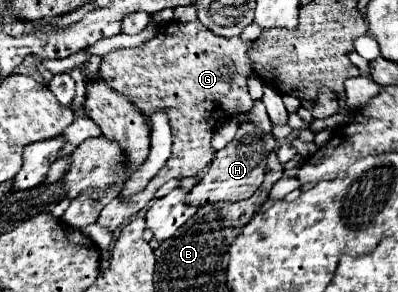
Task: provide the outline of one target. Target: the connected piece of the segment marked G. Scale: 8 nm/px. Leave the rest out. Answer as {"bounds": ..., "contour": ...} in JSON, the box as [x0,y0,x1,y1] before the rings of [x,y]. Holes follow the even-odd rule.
{"bounds":[98,21,254,231],"contour":[[[192,21],[172,23],[154,39],[138,47],[114,49],[102,57],[100,75],[108,79],[112,89],[124,93],[144,115],[150,115],[154,109],[166,109],[174,145],[172,157],[148,183],[148,187],[134,197],[110,201],[98,217],[98,225],[112,231],[118,229],[134,213],[144,209],[150,199],[154,199],[154,193],[162,187],[162,183],[172,177],[196,175],[204,165],[208,165],[208,161],[214,159],[210,137],[218,121],[228,119],[238,109],[252,109],[252,97],[246,87],[246,77],[254,75],[246,55],[248,45],[250,41],[242,41],[238,37],[218,37],[200,21]],[[132,83],[136,87],[132,87]]]}

